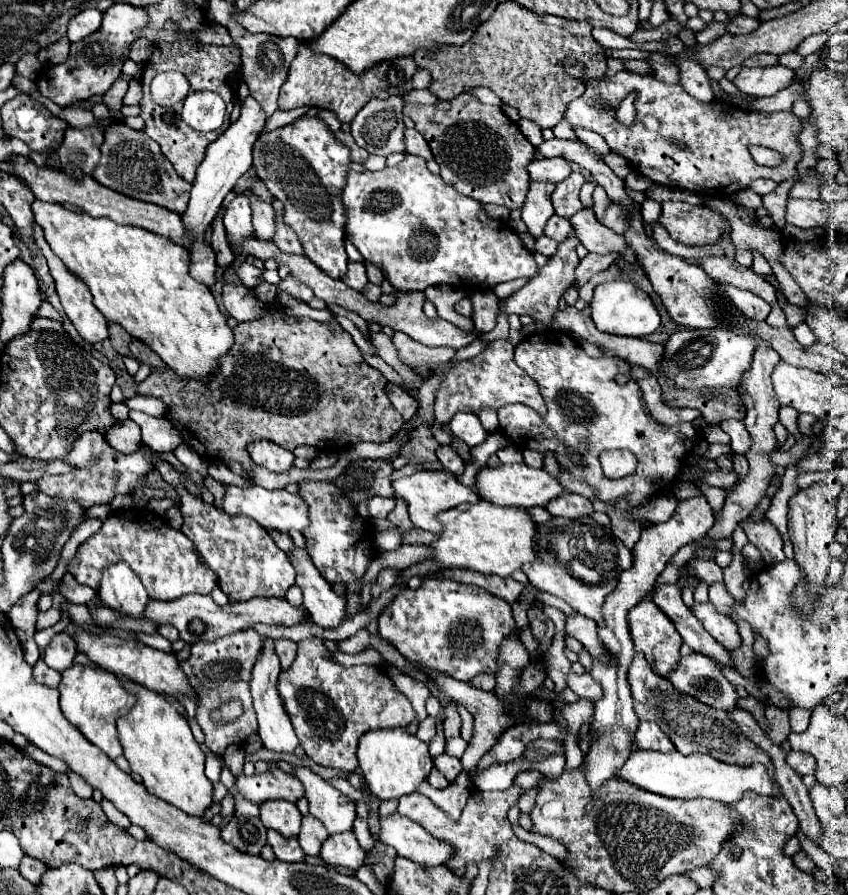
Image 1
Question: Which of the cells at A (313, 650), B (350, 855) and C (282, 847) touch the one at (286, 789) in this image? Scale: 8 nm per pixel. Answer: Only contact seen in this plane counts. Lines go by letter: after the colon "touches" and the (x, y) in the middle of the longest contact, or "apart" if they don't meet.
A: apart
B: apart
C: apart

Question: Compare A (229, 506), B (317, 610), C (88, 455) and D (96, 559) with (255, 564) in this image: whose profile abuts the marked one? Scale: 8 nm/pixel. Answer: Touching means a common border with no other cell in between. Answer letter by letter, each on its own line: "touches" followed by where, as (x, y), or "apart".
A: touches (249, 518)
B: touches (293, 567)
C: touches (152, 460)
D: touches (200, 556)

